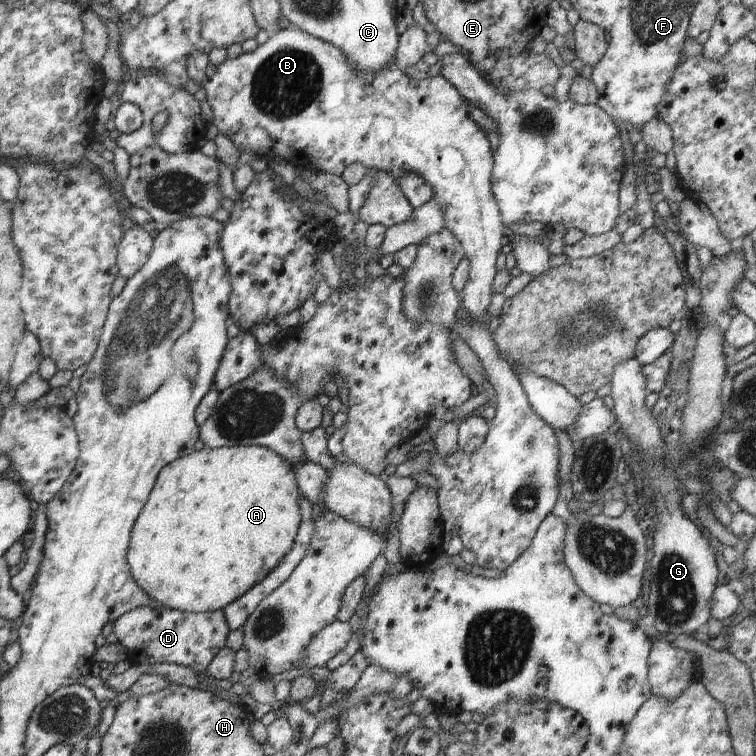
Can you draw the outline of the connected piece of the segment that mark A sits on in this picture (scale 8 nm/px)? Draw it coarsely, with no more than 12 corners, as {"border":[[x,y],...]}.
{"border":[[204,447],[158,473],[134,582],[223,610],[292,550],[292,465]]}

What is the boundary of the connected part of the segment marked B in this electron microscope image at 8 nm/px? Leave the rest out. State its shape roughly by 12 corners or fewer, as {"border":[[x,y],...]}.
{"border":[[280,29],[209,64],[220,134],[434,190],[486,322],[508,231],[490,143],[446,78],[353,70]]}

